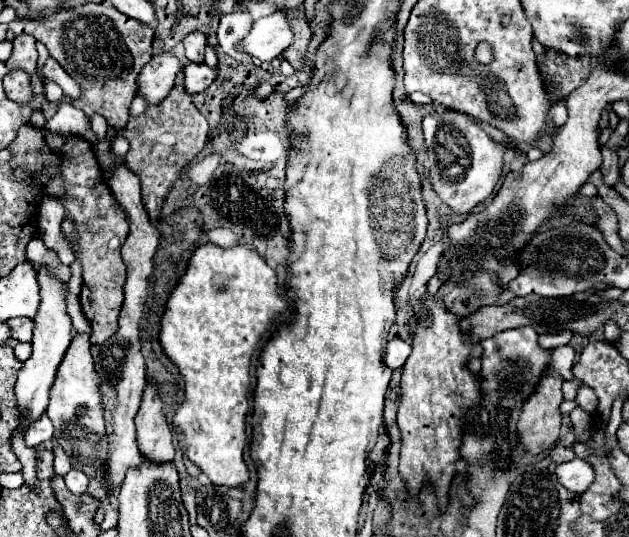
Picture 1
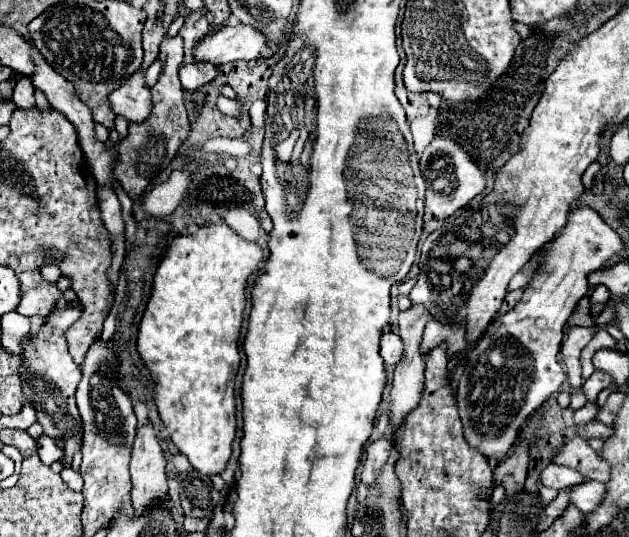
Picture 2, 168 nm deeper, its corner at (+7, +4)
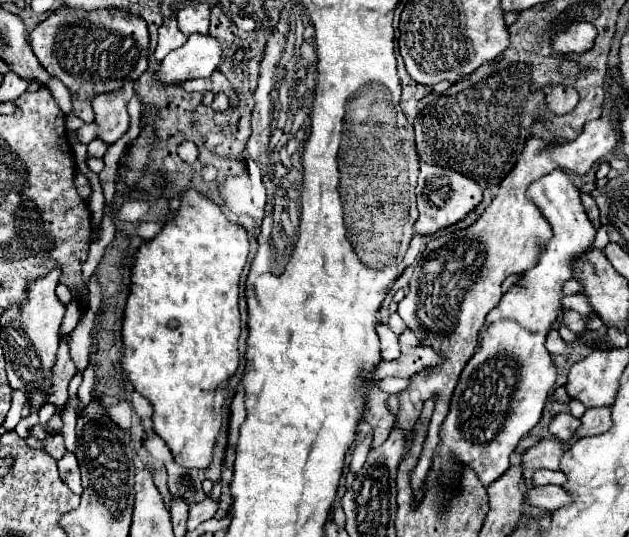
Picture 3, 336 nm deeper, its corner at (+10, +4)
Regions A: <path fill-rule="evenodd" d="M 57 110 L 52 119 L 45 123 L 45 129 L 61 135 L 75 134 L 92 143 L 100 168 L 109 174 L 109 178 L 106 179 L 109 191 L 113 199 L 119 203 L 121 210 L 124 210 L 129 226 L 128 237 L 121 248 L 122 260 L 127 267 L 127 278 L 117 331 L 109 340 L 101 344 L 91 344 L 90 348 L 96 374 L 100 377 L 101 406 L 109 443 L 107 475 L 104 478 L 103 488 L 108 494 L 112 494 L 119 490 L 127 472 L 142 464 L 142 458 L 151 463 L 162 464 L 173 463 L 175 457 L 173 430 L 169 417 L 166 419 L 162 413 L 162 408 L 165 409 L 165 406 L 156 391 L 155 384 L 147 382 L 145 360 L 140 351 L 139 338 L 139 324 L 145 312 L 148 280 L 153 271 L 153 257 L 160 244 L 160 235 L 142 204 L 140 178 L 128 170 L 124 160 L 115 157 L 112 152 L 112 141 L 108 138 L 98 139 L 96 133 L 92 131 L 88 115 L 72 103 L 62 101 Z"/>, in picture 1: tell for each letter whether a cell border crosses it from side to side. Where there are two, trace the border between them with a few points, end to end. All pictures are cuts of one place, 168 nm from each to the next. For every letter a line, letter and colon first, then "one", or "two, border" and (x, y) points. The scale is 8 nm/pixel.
A: two, border (147, 382), (142, 391), (140, 406), (134, 417), (135, 439), (139, 454), (142, 457)

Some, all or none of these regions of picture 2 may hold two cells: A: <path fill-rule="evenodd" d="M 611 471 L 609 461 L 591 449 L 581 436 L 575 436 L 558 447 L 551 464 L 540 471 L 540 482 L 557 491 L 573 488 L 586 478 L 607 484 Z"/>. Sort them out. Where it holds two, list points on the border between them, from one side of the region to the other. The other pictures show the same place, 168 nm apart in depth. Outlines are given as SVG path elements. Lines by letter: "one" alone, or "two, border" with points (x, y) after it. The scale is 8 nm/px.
A: two, border (552, 462), (574, 468), (584, 479)

